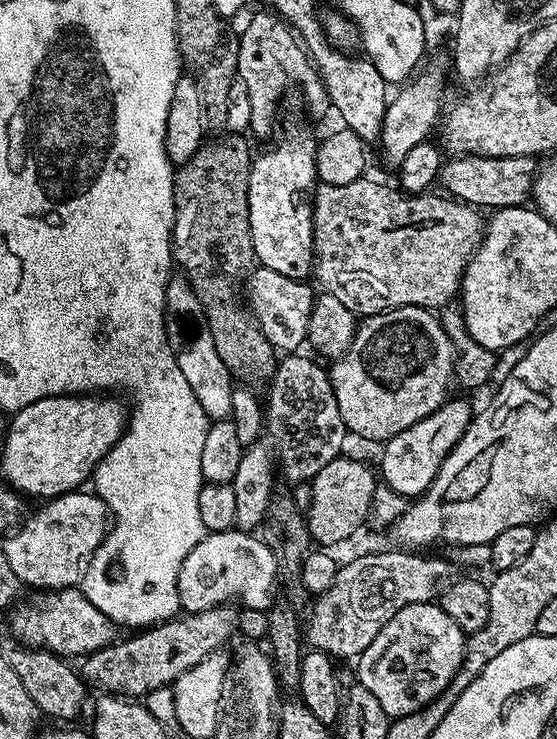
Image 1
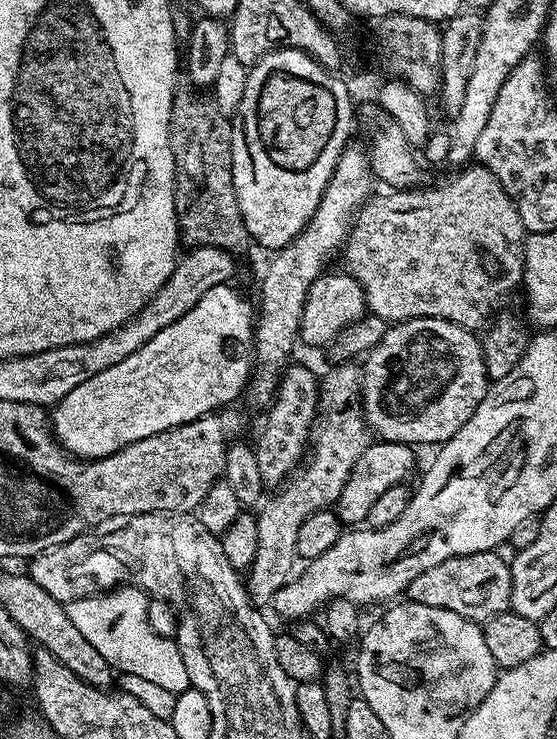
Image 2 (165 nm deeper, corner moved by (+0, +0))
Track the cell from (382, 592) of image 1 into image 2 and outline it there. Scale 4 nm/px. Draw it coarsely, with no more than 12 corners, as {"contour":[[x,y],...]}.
{"contour":[[495,550],[418,574],[413,604],[483,622],[509,611],[512,570]]}

